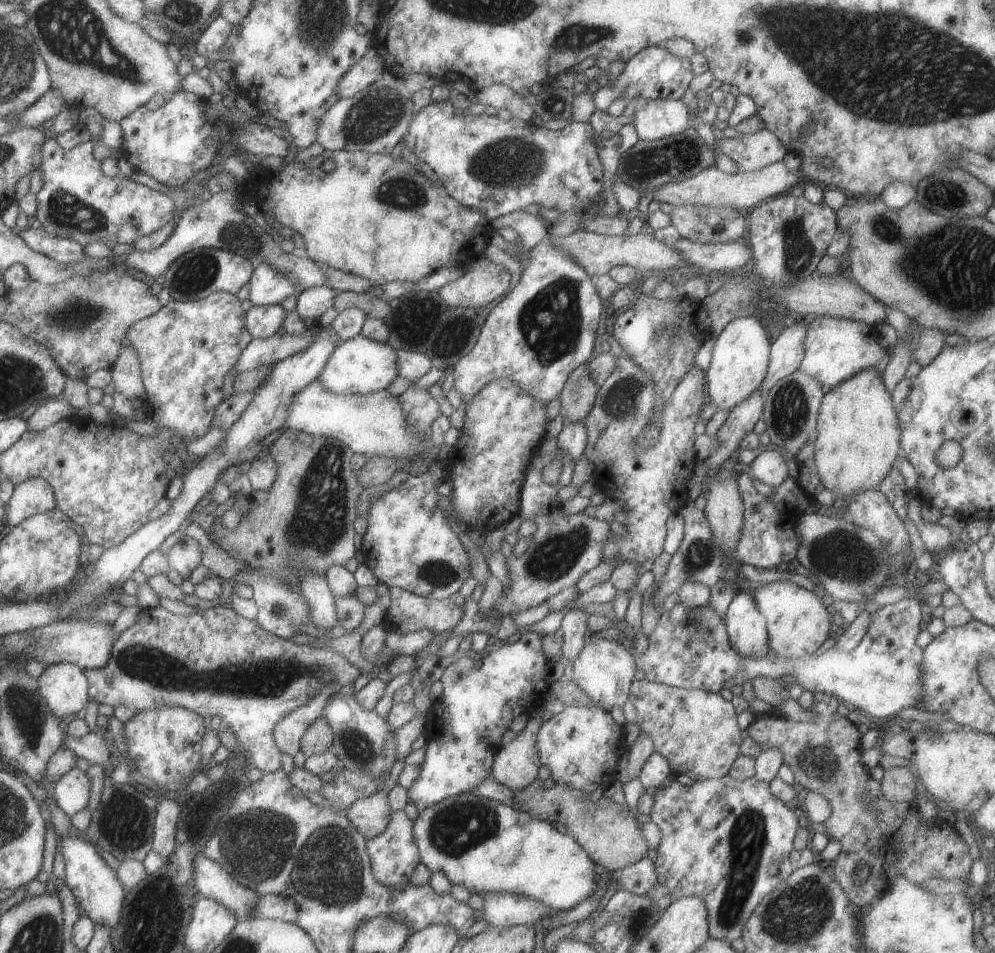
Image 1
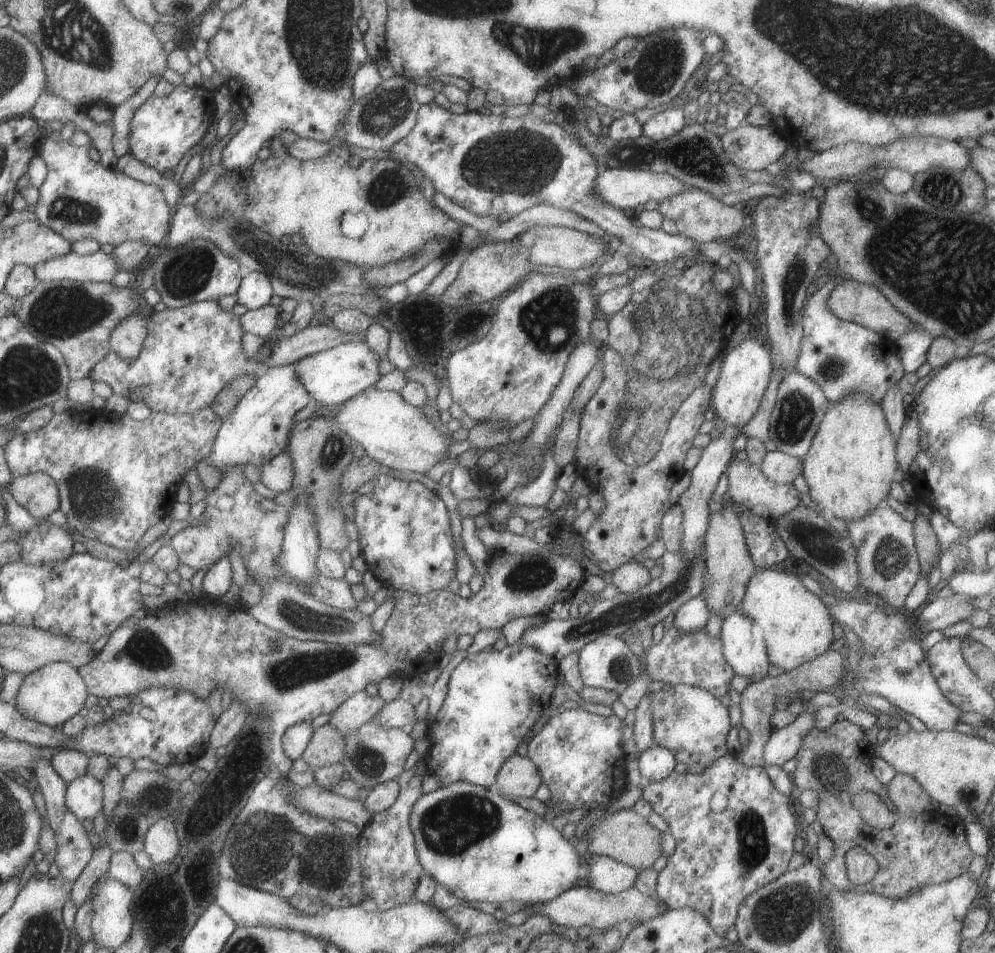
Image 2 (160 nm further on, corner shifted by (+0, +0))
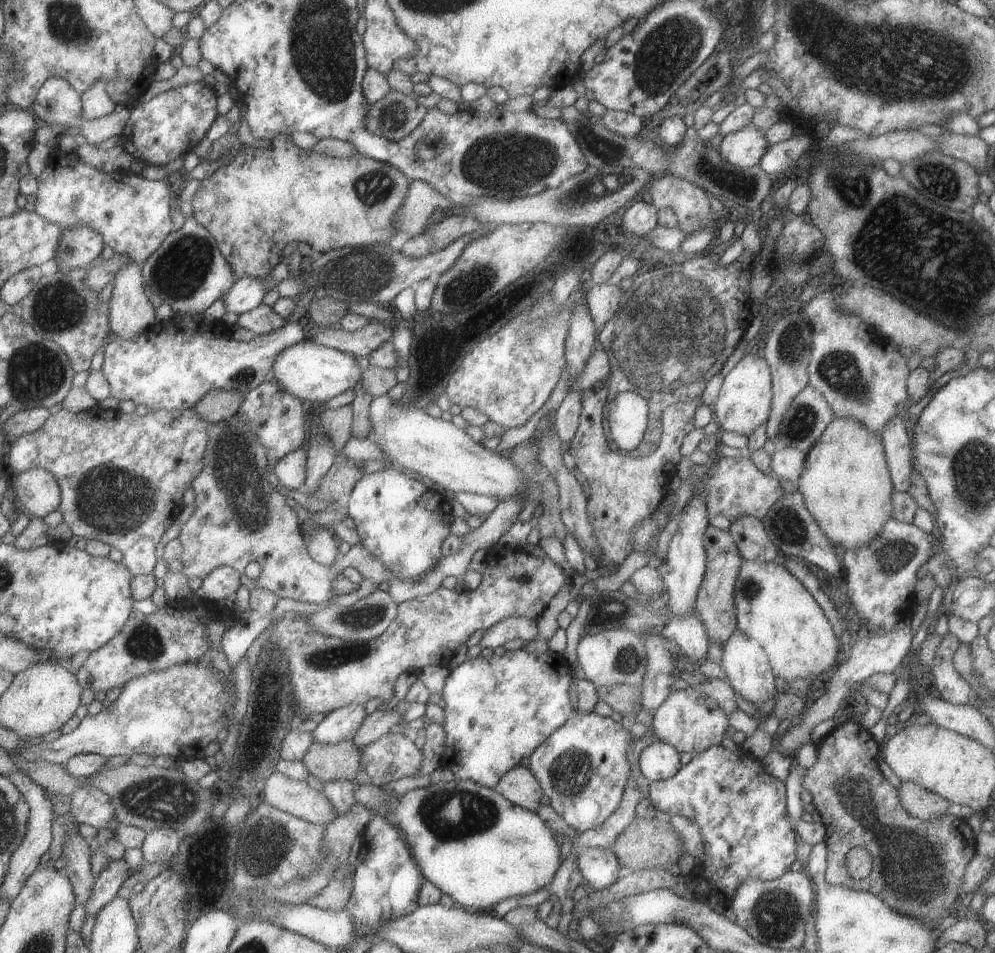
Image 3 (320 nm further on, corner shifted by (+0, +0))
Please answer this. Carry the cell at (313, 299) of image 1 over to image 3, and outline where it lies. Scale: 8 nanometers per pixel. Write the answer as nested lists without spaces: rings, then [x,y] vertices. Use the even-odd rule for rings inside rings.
[[[178,314],[169,324],[163,324],[161,332],[147,332],[131,340],[114,339],[105,346],[103,374],[112,387],[112,397],[119,401],[132,401],[135,404],[143,404],[150,411],[173,410],[185,411],[192,409],[199,398],[205,396],[211,390],[233,390],[241,392],[244,396],[262,384],[271,373],[271,366],[275,356],[291,346],[303,340],[303,332],[299,322],[287,322],[281,328],[269,332],[269,334],[255,335],[249,342],[235,342],[231,338],[217,338],[213,330],[205,332],[191,332],[191,318],[201,318],[199,314]]]

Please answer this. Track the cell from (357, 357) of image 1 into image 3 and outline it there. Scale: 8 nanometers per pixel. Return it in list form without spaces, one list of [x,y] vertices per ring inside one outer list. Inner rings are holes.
[[[309,339],[283,348],[271,366],[270,376],[291,396],[302,402],[323,403],[343,393],[347,389],[358,389],[363,370],[357,366],[357,358],[339,350],[319,346]]]

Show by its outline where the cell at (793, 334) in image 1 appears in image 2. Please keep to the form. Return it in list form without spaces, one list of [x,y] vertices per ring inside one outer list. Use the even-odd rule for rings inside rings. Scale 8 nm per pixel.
[[[773,367],[771,371],[770,381],[763,393],[763,398],[759,403],[759,408],[753,417],[740,428],[740,433],[746,437],[756,438],[762,443],[767,442],[768,430],[770,425],[771,411],[776,399],[776,390],[783,378],[785,372],[778,367]]]

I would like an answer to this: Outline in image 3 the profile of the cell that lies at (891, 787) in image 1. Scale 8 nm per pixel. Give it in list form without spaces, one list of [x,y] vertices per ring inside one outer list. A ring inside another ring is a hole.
[[[901,781],[897,787],[897,796],[903,810],[917,820],[933,822],[939,816],[948,814],[949,803],[945,798],[928,792],[913,782]]]

